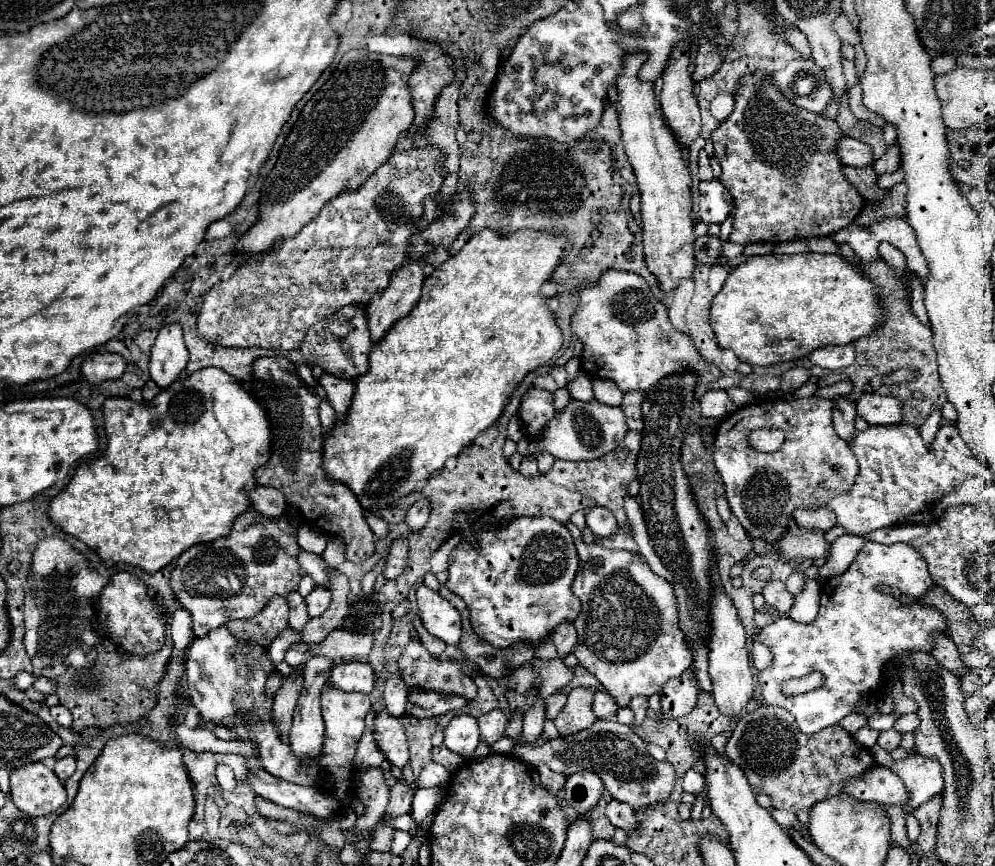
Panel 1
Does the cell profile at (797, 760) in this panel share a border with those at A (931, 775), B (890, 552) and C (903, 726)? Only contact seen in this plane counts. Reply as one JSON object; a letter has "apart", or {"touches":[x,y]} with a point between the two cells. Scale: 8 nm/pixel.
{"A":{"touches":[873,756]},"B":{"touches":[796,721]},"C":"apart"}

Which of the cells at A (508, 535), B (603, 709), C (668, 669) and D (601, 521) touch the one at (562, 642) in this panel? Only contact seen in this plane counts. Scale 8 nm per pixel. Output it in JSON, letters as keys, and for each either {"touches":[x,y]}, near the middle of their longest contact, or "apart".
{"A":{"touches":[560,624]},"B":"apart","C":{"touches":[576,636]},"D":"apart"}

